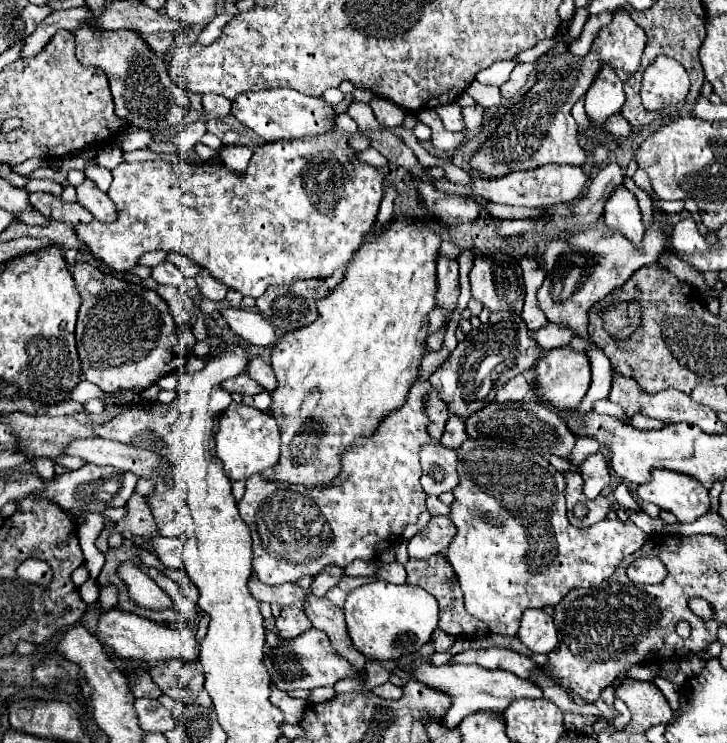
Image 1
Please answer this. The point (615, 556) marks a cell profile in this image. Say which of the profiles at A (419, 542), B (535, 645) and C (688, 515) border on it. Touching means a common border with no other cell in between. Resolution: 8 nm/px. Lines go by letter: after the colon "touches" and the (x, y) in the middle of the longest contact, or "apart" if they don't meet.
A: touches (455, 532)
B: touches (522, 613)
C: apart

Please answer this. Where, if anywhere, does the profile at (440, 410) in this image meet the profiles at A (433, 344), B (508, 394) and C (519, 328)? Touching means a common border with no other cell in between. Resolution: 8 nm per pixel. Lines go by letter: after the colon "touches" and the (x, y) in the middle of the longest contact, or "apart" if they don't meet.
A: apart
B: apart
C: touches (442, 401)

